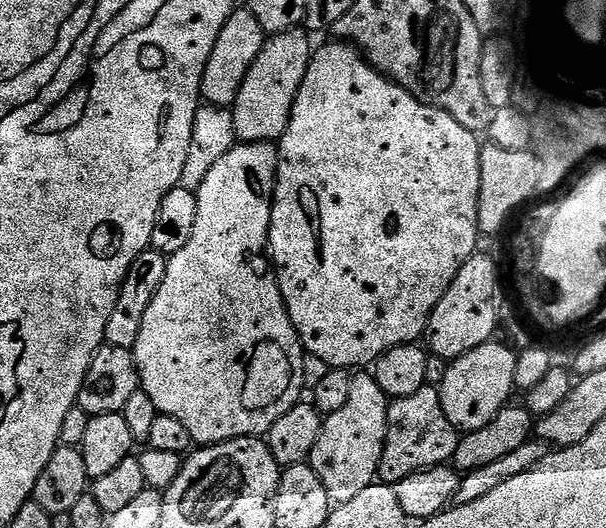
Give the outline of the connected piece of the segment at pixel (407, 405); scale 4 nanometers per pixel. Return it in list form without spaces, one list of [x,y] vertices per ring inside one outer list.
[[[427,384],[415,395],[390,400],[385,414],[385,446],[381,456],[379,477],[384,484],[396,485],[424,469],[452,462],[459,431],[447,419],[441,406],[441,394]]]

